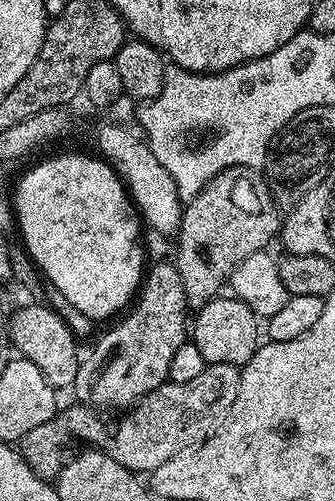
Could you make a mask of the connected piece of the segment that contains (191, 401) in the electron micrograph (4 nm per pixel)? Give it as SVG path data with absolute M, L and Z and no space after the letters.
M229 363L204 364L201 375L189 379L189 383L171 381L160 389L154 389L140 399L138 405L130 410L124 421L116 425L106 425L98 417L94 408L75 403L72 409L60 412L51 421L33 427L21 442L21 457L29 463L36 477L54 479L63 469L65 454L63 448L71 437L80 437L92 446L108 453L121 467L130 469L136 475L149 475L161 463L173 459L183 449L189 449L206 441L217 426L230 413L237 399L237 387L241 387L240 366Z

